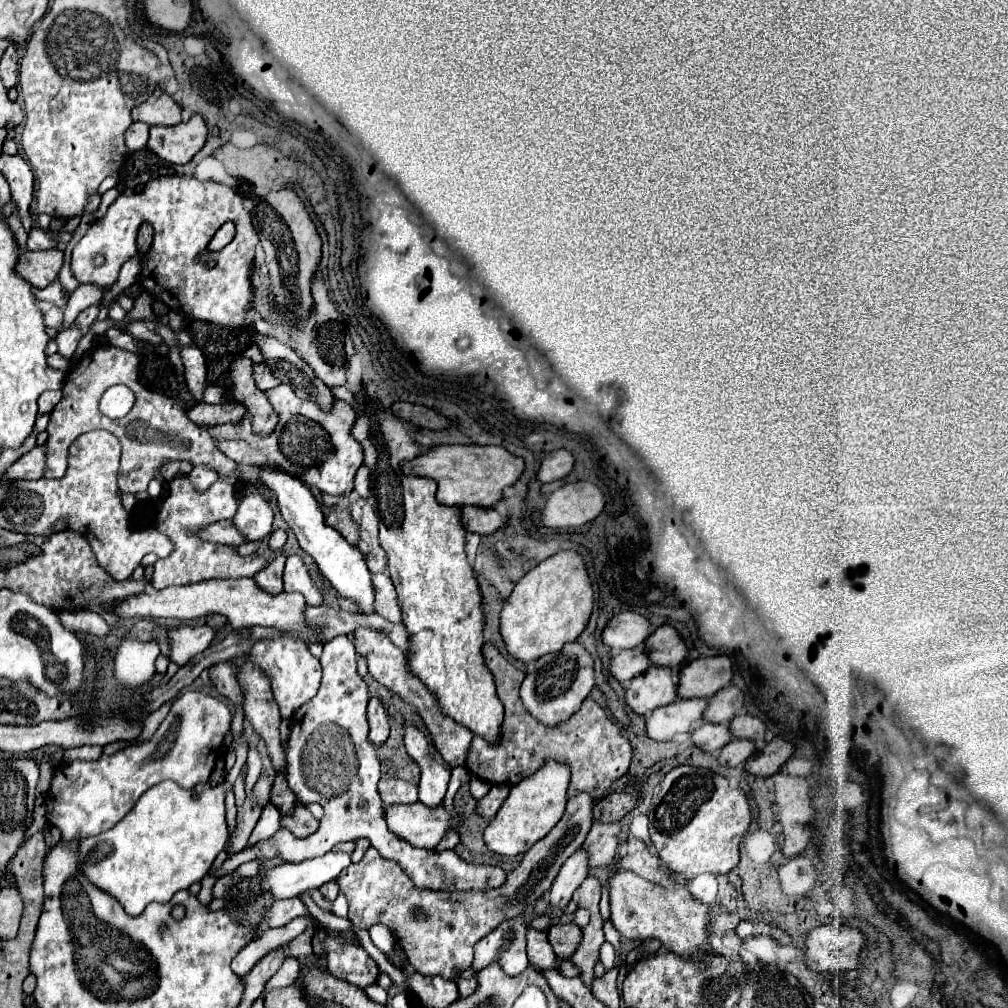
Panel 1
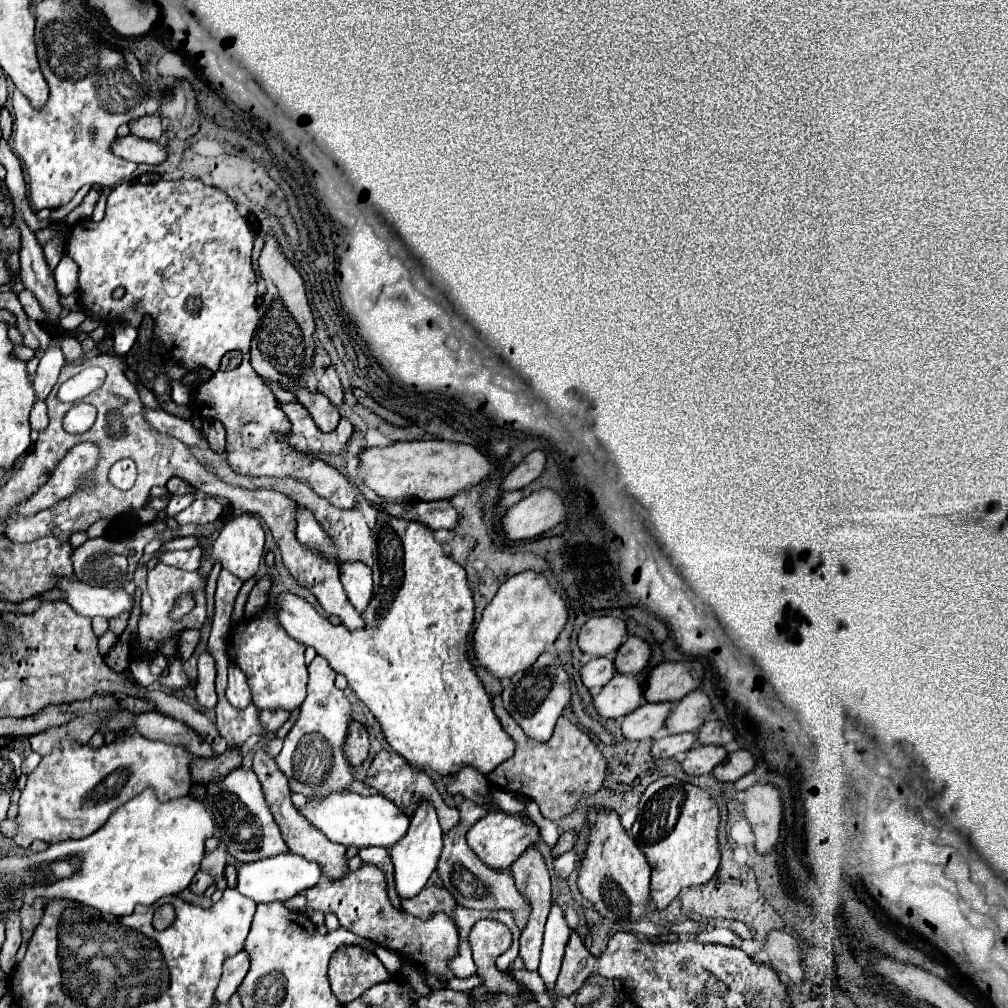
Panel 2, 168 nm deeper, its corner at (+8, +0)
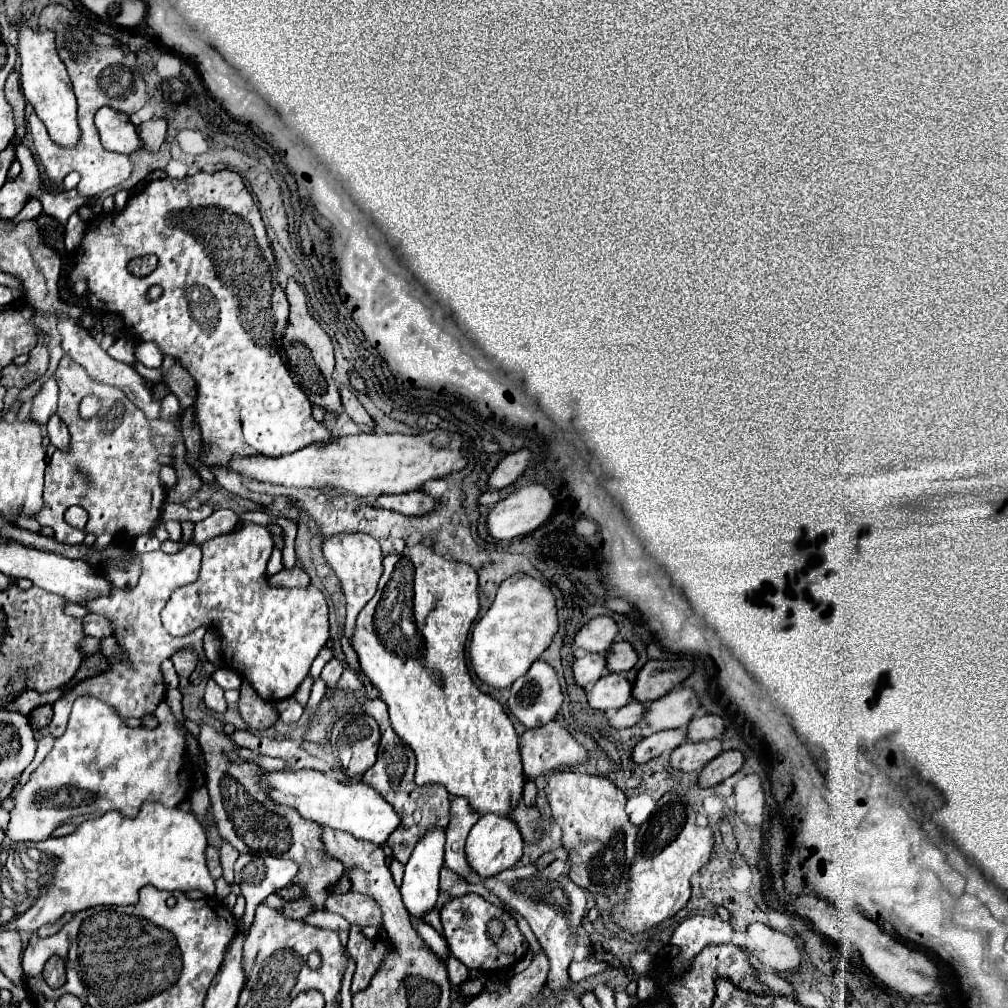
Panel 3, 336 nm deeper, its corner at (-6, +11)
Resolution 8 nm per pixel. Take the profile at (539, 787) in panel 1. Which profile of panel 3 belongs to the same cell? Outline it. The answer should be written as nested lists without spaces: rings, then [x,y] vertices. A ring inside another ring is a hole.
[[[483,815],[467,837],[467,861],[481,877],[493,877],[509,867],[513,867],[523,855],[523,837],[519,827],[509,817]]]

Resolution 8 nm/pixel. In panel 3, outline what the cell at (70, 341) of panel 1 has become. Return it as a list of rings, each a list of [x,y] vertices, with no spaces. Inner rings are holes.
[[[51,375],[51,377],[43,383],[41,391],[35,395],[29,417],[35,419],[37,423],[45,425],[47,419],[51,417],[51,413],[55,413],[55,409],[57,409],[57,397],[59,397],[59,385],[57,385],[57,381],[55,381],[55,375]]]

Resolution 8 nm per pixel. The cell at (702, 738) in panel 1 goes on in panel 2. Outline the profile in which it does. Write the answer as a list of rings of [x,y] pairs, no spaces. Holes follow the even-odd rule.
[[[695,732],[687,734],[675,734],[675,736],[665,736],[661,740],[655,740],[651,746],[651,756],[653,758],[675,758],[679,754],[685,754],[689,748],[697,744]]]

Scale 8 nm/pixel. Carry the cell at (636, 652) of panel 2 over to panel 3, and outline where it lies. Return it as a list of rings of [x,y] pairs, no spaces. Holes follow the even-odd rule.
[[[619,641],[613,643],[607,655],[607,669],[613,673],[625,673],[635,667],[637,663],[637,651],[629,641]]]

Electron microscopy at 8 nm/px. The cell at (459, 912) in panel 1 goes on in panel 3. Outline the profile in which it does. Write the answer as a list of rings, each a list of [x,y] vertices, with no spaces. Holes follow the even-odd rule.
[[[349,889],[347,893],[333,893],[325,901],[325,909],[343,915],[349,923],[355,923],[359,927],[367,925],[383,925],[383,913],[373,897],[359,895],[355,889]]]

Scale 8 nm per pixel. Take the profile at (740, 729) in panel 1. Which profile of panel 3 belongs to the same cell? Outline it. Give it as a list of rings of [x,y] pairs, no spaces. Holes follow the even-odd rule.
[[[713,713],[707,715],[699,715],[689,723],[687,729],[687,737],[691,741],[707,741],[707,739],[717,739],[725,733],[725,719]]]

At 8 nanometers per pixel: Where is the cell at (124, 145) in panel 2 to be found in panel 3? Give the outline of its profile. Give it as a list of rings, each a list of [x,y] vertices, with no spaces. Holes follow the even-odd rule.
[[[101,107],[95,115],[95,125],[101,135],[101,143],[105,149],[115,153],[133,153],[143,147],[139,141],[137,127],[127,119],[125,113],[113,111],[111,107]]]

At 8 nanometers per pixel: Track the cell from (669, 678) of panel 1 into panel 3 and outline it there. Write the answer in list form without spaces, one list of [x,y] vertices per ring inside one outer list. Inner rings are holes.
[[[607,673],[593,685],[593,689],[589,689],[587,701],[591,707],[601,711],[617,711],[633,701],[631,681],[621,673]]]

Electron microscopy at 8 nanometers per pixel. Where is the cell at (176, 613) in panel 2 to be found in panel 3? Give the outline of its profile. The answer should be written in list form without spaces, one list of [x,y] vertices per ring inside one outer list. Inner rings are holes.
[[[247,523],[233,533],[225,533],[203,543],[201,551],[203,561],[199,579],[195,583],[179,587],[161,611],[165,629],[171,635],[179,637],[191,633],[199,625],[213,627],[221,635],[223,663],[229,669],[245,677],[265,701],[275,703],[291,697],[297,691],[297,687],[307,679],[317,653],[329,641],[329,617],[325,595],[313,583],[297,589],[275,589],[267,585],[265,567],[273,551],[273,535],[265,525]]]

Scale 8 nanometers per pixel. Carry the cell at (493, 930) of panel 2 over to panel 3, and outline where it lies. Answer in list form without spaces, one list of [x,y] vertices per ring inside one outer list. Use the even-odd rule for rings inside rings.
[[[491,919],[491,921],[487,923],[487,935],[489,935],[493,941],[497,941],[503,933],[505,933],[505,925],[503,925],[501,919]]]

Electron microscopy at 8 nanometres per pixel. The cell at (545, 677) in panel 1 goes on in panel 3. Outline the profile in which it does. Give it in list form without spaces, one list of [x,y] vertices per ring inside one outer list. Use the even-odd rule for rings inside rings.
[[[541,659],[535,661],[531,665],[531,669],[513,683],[511,689],[513,691],[509,697],[509,709],[529,729],[537,729],[537,727],[543,727],[549,721],[553,721],[563,705],[563,691],[559,685],[559,677],[557,677],[555,669]]]

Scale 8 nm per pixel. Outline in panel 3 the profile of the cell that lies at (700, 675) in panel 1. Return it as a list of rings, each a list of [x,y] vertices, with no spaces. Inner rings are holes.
[[[687,659],[647,661],[635,679],[633,697],[641,703],[651,703],[663,697],[663,693],[669,693],[673,687],[681,685],[693,673],[693,669],[695,663]]]

